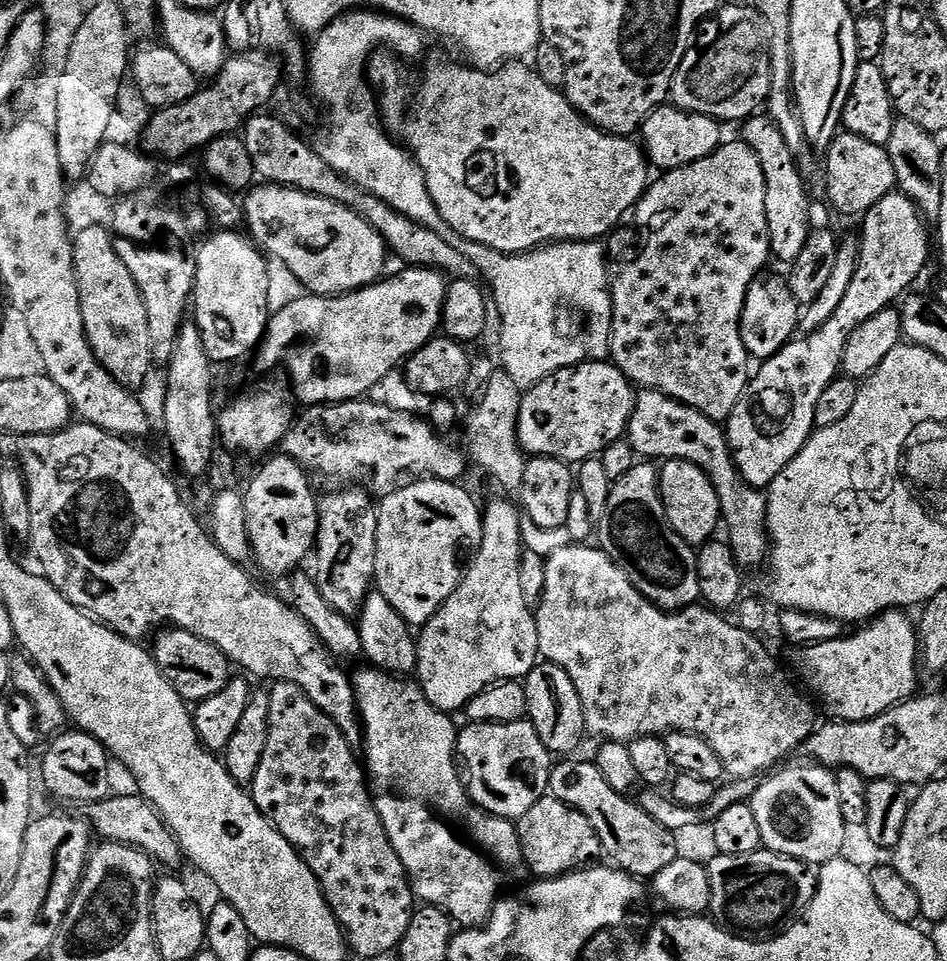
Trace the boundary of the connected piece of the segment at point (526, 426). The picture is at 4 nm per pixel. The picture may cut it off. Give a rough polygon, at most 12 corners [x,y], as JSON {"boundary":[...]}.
{"boundary":[[611,362],[521,398],[529,457],[569,466],[625,439],[638,392]]}

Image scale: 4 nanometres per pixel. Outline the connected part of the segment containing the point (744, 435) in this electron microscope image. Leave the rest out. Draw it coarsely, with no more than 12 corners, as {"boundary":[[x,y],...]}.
{"boundary":[[893,190],[864,213],[830,322],[763,361],[728,416],[767,489],[816,428],[846,342],[928,264],[929,225]]}

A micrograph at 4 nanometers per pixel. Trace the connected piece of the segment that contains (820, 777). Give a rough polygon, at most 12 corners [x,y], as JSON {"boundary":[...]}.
{"boundary":[[789,763],[750,803],[767,851],[819,866],[850,829],[836,772]]}

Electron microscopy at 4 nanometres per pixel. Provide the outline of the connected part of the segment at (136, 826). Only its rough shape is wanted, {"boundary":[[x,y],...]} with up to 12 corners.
{"boundary":[[139,794],[83,809],[93,833],[157,865],[181,863],[176,835]]}

